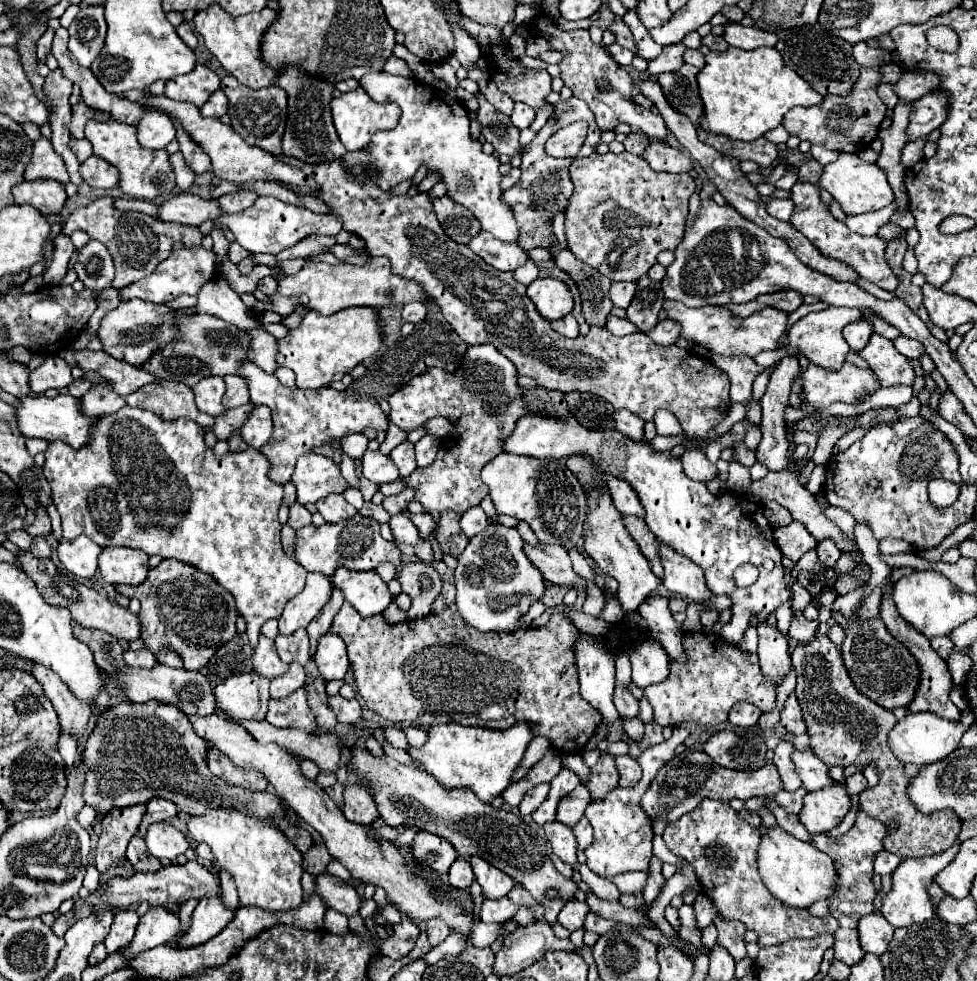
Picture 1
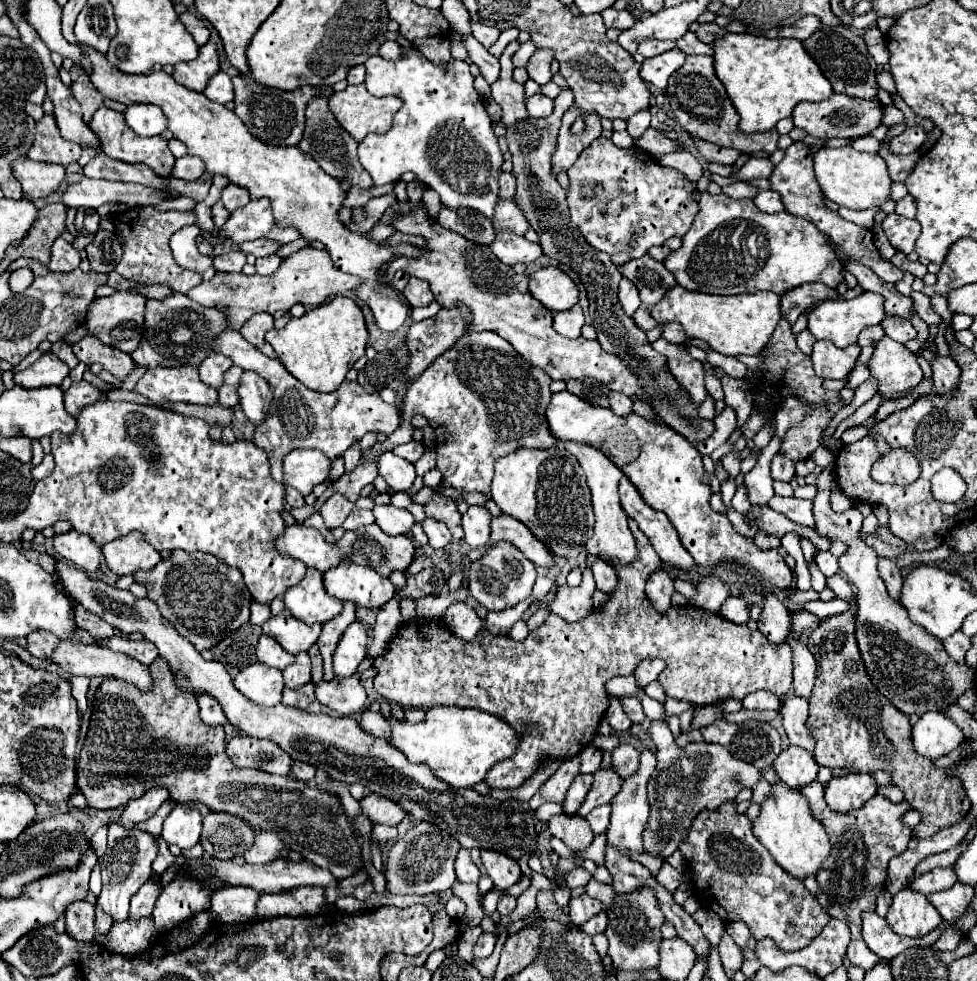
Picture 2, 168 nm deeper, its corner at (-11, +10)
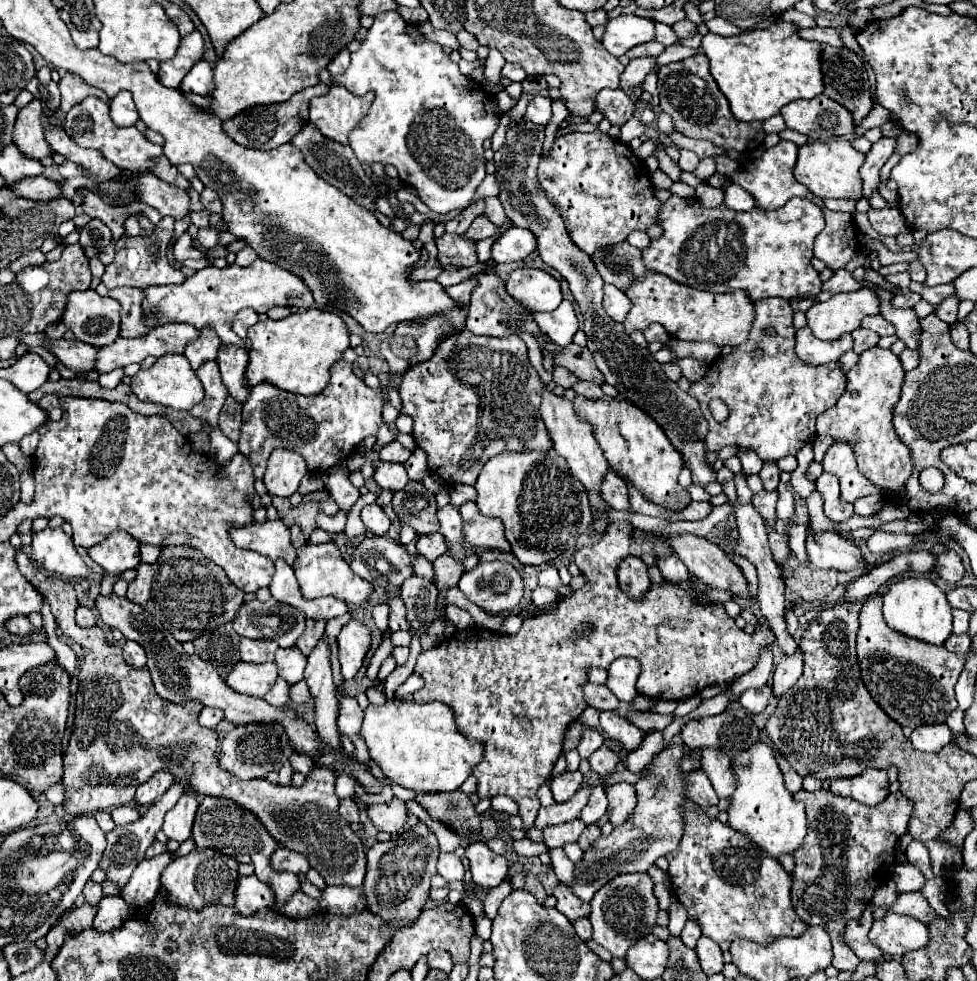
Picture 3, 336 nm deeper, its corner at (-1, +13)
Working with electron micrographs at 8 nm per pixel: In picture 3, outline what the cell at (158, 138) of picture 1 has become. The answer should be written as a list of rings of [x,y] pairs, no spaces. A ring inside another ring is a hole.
[[[122,91],[110,101],[110,117],[118,127],[132,127],[138,121],[138,109],[130,91]]]

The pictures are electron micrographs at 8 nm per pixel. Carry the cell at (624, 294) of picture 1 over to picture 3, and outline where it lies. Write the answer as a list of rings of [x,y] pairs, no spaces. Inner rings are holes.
[[[604,285],[604,311],[610,315],[612,321],[622,323],[630,311],[630,299],[624,295],[624,291],[616,289],[614,285]]]

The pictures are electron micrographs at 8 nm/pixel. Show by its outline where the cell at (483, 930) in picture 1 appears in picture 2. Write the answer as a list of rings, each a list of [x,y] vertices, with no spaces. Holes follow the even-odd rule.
[[[482,932],[476,946],[474,946],[474,958],[486,958],[492,954],[496,944],[496,932]]]

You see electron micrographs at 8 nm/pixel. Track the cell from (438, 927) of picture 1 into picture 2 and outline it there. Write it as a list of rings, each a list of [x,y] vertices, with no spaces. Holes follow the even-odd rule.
[[[452,896],[452,898],[446,902],[444,908],[446,908],[446,912],[448,912],[448,916],[450,916],[452,920],[460,920],[462,914],[464,914],[464,910],[466,910],[464,902],[462,902],[460,898],[456,898],[456,896]]]

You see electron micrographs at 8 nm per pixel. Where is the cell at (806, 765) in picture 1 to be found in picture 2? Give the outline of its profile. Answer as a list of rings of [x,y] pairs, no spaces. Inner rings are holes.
[[[788,694],[782,702],[782,718],[790,744],[800,746],[810,754],[814,754],[816,738],[810,734],[808,726],[808,700],[798,698],[796,694]]]

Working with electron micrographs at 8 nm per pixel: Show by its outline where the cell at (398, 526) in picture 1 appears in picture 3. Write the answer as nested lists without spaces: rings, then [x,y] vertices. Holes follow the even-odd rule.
[[[366,505],[364,509],[362,509],[362,513],[360,513],[360,519],[362,519],[362,523],[364,523],[364,527],[366,527],[366,531],[370,531],[370,533],[374,533],[374,535],[384,535],[386,531],[388,531],[388,527],[390,527],[390,519],[388,519],[388,515],[382,511],[382,507],[380,505]]]

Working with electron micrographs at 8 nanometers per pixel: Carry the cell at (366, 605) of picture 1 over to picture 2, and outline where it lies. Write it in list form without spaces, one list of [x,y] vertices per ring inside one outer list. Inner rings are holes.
[[[342,560],[336,568],[324,572],[324,586],[328,588],[328,594],[338,600],[352,600],[366,608],[380,608],[396,592],[388,578],[350,560]]]

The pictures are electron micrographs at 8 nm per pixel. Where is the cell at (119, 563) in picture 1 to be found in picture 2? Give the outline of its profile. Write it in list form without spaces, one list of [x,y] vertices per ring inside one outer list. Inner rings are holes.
[[[130,532],[124,538],[112,540],[102,546],[108,568],[116,576],[134,574],[138,570],[150,570],[160,562],[160,554],[142,538],[140,532]]]

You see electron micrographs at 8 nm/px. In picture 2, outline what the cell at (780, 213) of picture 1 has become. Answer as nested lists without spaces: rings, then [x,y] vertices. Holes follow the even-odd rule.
[[[762,190],[756,198],[754,198],[756,206],[762,210],[762,212],[768,212],[768,214],[774,214],[774,212],[784,212],[784,204],[782,204],[782,198],[776,190]]]

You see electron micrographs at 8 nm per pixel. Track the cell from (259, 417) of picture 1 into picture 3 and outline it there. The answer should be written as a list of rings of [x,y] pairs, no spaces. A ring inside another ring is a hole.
[[[220,345],[216,363],[220,367],[220,375],[224,385],[228,387],[228,393],[238,401],[246,401],[250,389],[246,387],[244,373],[248,365],[248,349],[240,345]]]

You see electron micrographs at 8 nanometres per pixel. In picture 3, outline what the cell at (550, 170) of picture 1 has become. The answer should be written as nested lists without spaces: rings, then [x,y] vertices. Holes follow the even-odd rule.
[[[484,215],[476,217],[472,221],[472,225],[464,231],[464,237],[472,239],[472,241],[480,241],[480,239],[486,239],[486,237],[492,237],[498,233],[498,227],[494,223],[490,223]]]

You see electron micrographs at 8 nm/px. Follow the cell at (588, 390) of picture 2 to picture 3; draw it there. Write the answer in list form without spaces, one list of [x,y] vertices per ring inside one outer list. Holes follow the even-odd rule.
[[[554,367],[554,383],[556,385],[562,385],[562,387],[572,387],[574,385],[574,381],[578,381],[576,377],[574,377],[574,373],[570,373],[570,371],[566,371],[566,369],[562,369],[560,371],[560,367]]]

